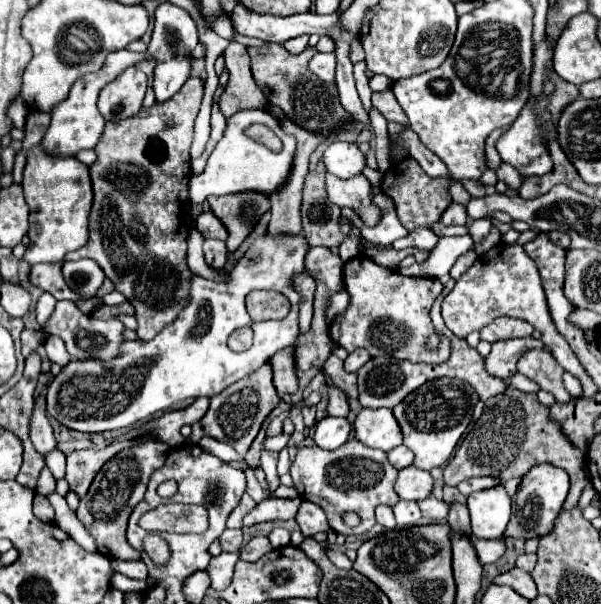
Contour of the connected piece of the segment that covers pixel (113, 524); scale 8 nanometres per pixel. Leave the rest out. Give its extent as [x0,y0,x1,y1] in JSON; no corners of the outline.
[77,440,169,562]

